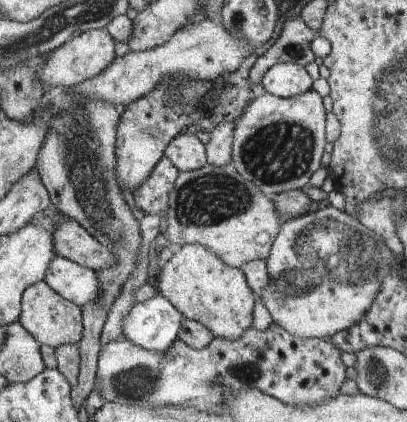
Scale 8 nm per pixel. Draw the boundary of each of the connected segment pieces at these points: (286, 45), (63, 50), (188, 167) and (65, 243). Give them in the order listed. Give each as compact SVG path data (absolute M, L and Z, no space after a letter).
M301 15L285 22L278 39L260 56L249 72L250 85L259 84L264 74L275 64L289 63L306 66L315 56L310 44L319 36L318 32L308 28Z
M107 29L84 31L80 36L72 38L70 42L49 53L48 60L36 74L38 82L42 86L56 88L78 86L81 82L105 71L114 62L114 59L117 58L115 44L116 42Z
M194 134L176 136L166 147L165 158L173 161L180 172L198 170L206 164L204 144Z
M64 216L59 222L52 236L54 252L62 258L95 271L116 264L114 253L81 224L68 216Z

